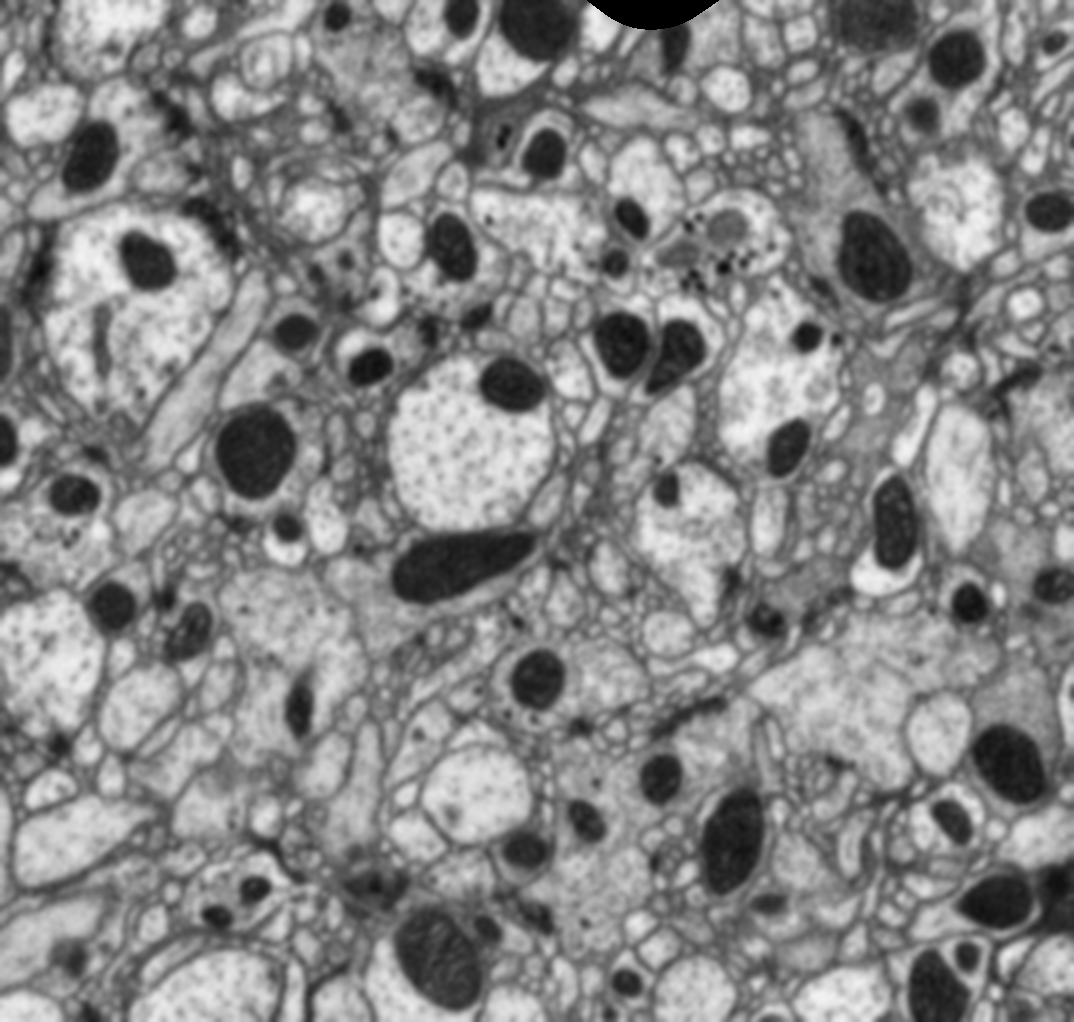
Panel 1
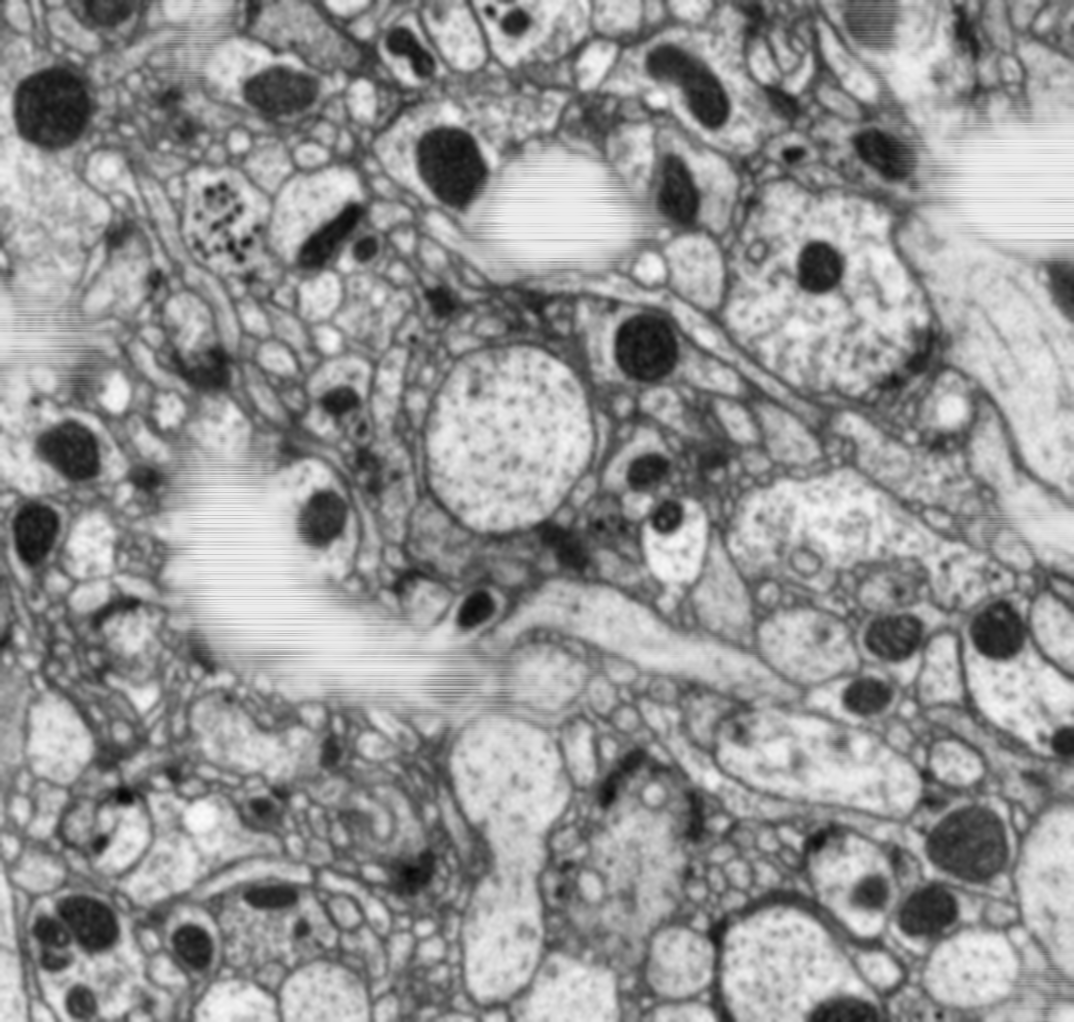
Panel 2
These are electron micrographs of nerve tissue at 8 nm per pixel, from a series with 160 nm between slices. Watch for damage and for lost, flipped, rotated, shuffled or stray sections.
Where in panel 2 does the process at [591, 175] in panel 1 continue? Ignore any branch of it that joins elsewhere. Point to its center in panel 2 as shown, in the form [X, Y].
[362, 100]

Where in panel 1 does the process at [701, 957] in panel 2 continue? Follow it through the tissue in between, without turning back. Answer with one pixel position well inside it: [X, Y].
[338, 1009]

